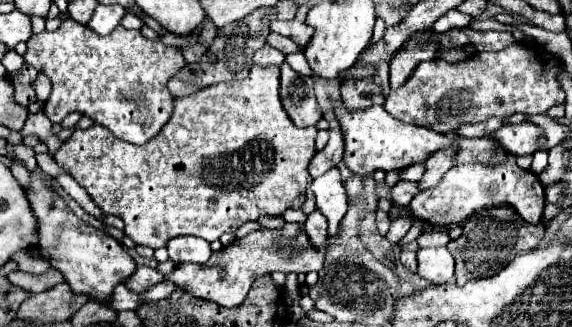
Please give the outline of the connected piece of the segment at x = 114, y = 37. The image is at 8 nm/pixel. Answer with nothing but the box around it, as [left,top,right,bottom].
[24,18,186,144]

